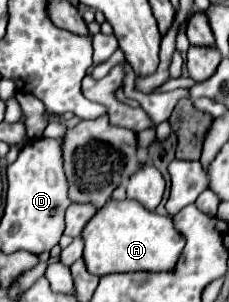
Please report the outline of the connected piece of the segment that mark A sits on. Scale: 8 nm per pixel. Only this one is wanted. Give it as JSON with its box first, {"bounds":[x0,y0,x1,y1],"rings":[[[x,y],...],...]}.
{"bounds":[81,200,185,276],"rings":[[[111,200],[105,208],[97,210],[81,236],[85,240],[83,258],[87,270],[95,276],[115,272],[171,272],[185,248],[185,238],[175,230],[169,216],[149,212],[133,200]]]}

